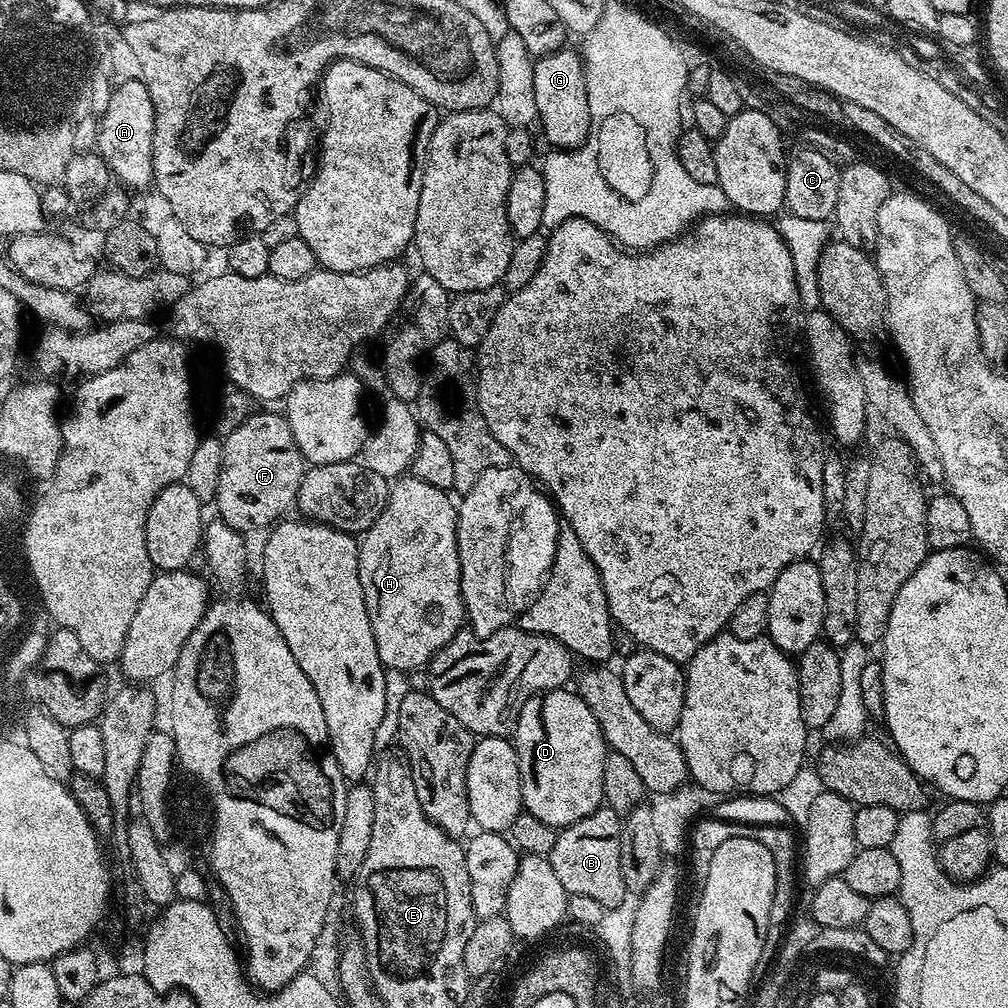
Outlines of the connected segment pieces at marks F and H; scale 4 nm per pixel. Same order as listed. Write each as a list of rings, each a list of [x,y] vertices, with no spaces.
[[[253,411],[251,416],[245,418],[237,428],[231,429],[222,440],[224,452],[220,455],[220,473],[216,475],[214,507],[220,511],[217,512],[219,519],[241,534],[263,533],[271,529],[287,513],[284,511],[295,505],[298,486],[306,471],[304,455],[298,450],[294,436],[290,434],[287,419],[279,411],[276,412]]]
[[[417,476],[399,477],[388,489],[388,501],[382,514],[378,514],[374,526],[370,526],[359,541],[358,574],[362,594],[370,614],[378,658],[385,669],[397,668],[407,674],[423,669],[432,661],[432,655],[446,647],[465,623],[456,537],[457,505],[454,500],[452,504],[448,496],[451,495],[445,489],[430,486],[430,482],[422,482]]]

